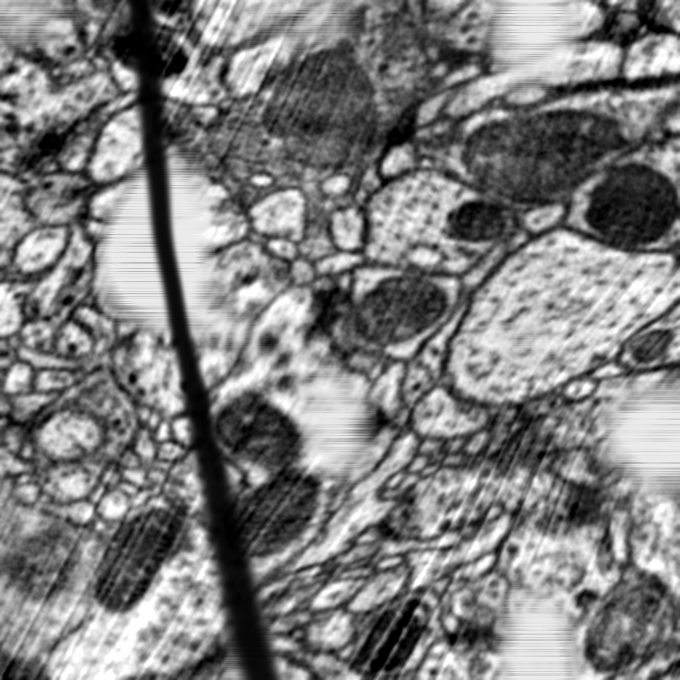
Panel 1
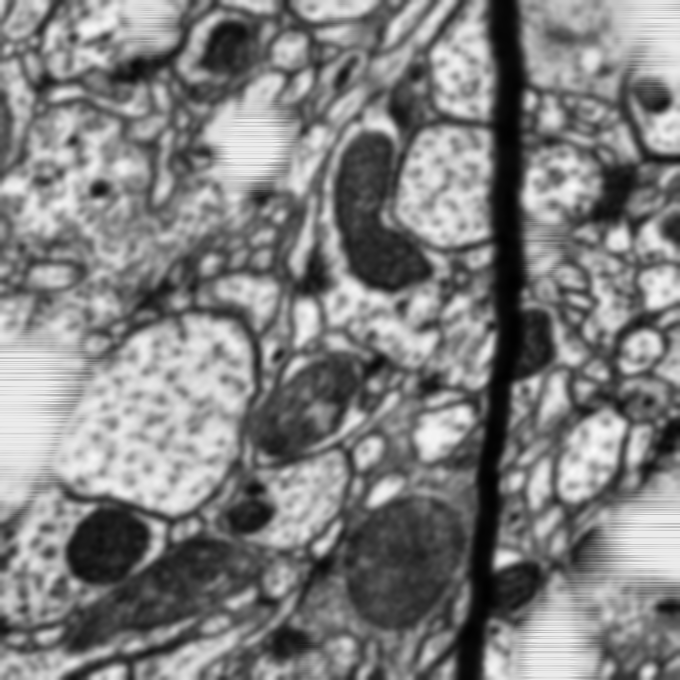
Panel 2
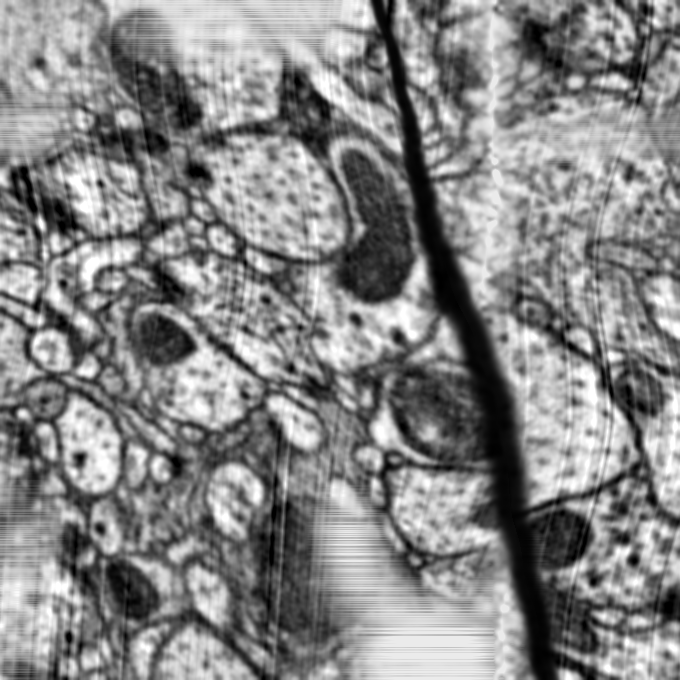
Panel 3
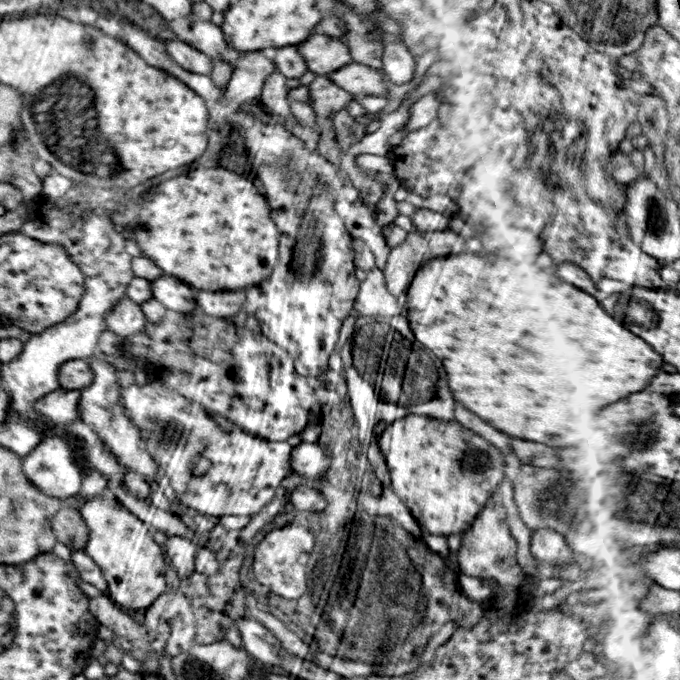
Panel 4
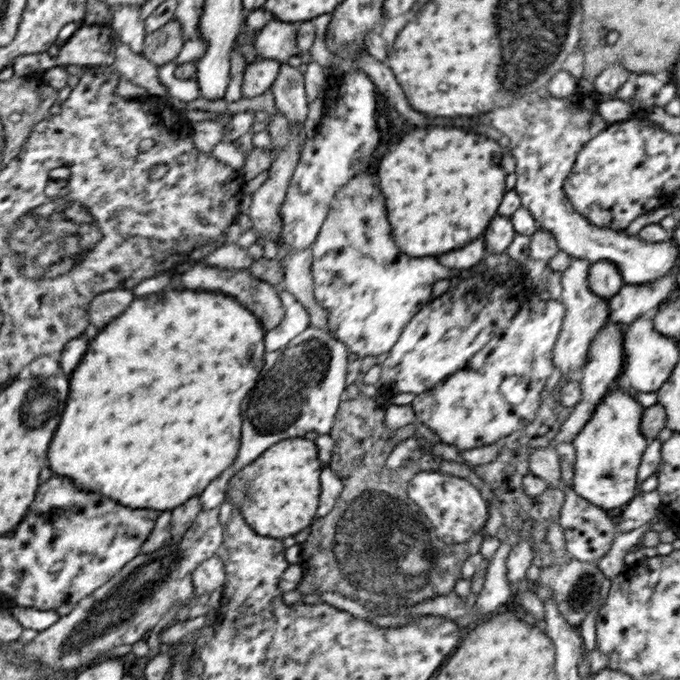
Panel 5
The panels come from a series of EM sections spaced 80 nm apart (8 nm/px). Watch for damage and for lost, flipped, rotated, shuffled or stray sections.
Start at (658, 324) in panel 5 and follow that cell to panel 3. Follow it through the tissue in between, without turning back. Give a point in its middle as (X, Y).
(34, 319)

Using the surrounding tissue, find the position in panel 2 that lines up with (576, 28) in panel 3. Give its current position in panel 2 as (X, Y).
(104, 36)

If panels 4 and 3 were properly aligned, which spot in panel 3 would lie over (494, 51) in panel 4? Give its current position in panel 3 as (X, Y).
(556, 130)

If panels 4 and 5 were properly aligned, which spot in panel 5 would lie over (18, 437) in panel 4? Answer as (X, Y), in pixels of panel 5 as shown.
(676, 318)

